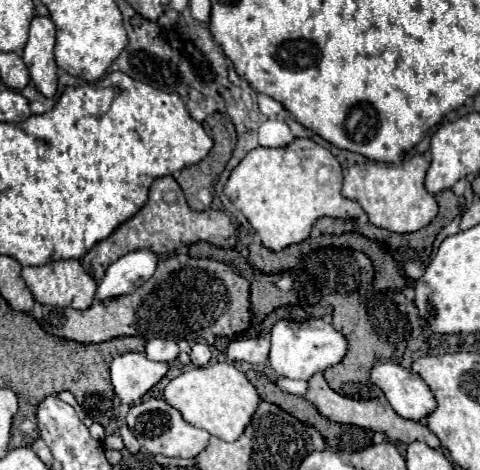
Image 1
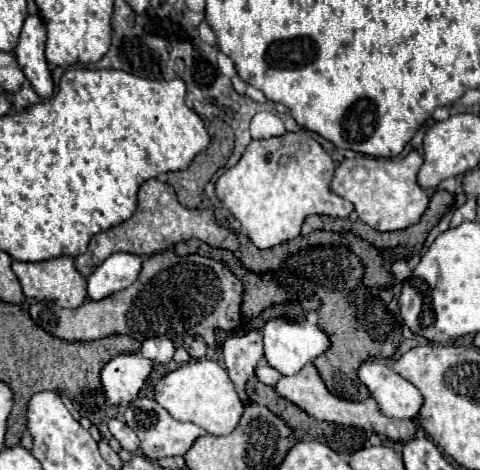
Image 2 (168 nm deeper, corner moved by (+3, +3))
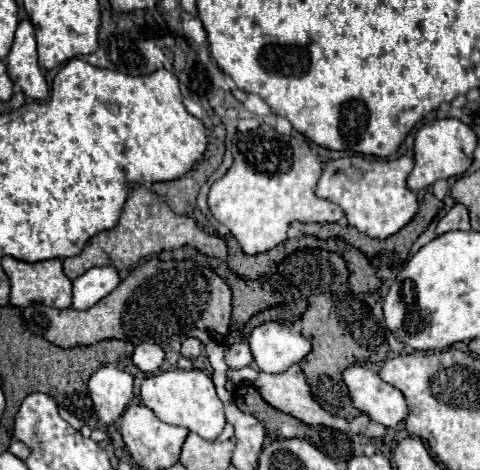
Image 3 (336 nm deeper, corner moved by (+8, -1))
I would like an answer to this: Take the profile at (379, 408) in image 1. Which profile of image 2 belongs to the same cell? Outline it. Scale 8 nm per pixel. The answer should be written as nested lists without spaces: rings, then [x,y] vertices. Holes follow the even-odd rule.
[[[309,362],[305,368],[301,368],[301,372],[297,372],[295,376],[281,376],[279,382],[275,384],[275,392],[279,396],[283,396],[285,400],[297,404],[301,410],[305,410],[309,416],[313,416],[315,420],[319,422],[333,422],[333,424],[341,424],[341,426],[355,426],[355,428],[361,428],[361,430],[369,430],[369,432],[375,432],[375,434],[383,434],[387,436],[391,442],[397,442],[397,440],[411,440],[415,434],[417,434],[417,428],[415,428],[415,422],[413,420],[393,420],[393,418],[387,418],[381,414],[377,402],[373,398],[367,398],[365,402],[349,402],[349,400],[341,400],[337,396],[333,396],[321,376],[317,374],[317,368]]]

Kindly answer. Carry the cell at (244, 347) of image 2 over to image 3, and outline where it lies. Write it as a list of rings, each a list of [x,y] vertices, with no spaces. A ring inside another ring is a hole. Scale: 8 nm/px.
[[[236,342],[232,346],[226,348],[224,352],[224,360],[228,364],[228,368],[232,370],[240,370],[240,368],[246,368],[252,364],[252,352],[250,352],[250,346],[248,342]]]

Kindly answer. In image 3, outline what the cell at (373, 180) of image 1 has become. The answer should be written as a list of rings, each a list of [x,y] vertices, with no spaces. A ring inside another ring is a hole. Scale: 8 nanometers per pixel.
[[[361,154],[338,158],[326,164],[316,196],[342,206],[348,224],[358,228],[370,238],[388,238],[404,228],[418,212],[416,194],[406,186],[408,174],[414,168],[414,160],[408,156],[400,158],[378,158]]]

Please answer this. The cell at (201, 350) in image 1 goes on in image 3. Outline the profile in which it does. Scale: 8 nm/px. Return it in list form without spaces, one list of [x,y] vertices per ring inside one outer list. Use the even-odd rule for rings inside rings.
[[[188,338],[182,342],[182,356],[190,358],[190,360],[198,358],[200,350],[202,350],[202,342],[198,338]]]

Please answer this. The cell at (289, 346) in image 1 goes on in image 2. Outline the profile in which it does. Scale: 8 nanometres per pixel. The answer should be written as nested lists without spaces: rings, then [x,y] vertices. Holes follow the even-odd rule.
[[[275,318],[263,326],[261,334],[263,334],[265,360],[283,376],[297,374],[305,364],[313,362],[319,354],[323,354],[329,348],[327,334],[319,326],[309,322],[287,322],[283,318]]]

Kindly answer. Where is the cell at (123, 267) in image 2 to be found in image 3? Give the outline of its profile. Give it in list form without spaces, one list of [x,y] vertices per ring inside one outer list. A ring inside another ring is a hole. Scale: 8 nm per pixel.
[[[114,266],[90,268],[86,274],[74,280],[74,300],[72,308],[86,310],[106,298],[120,284],[118,270]]]

